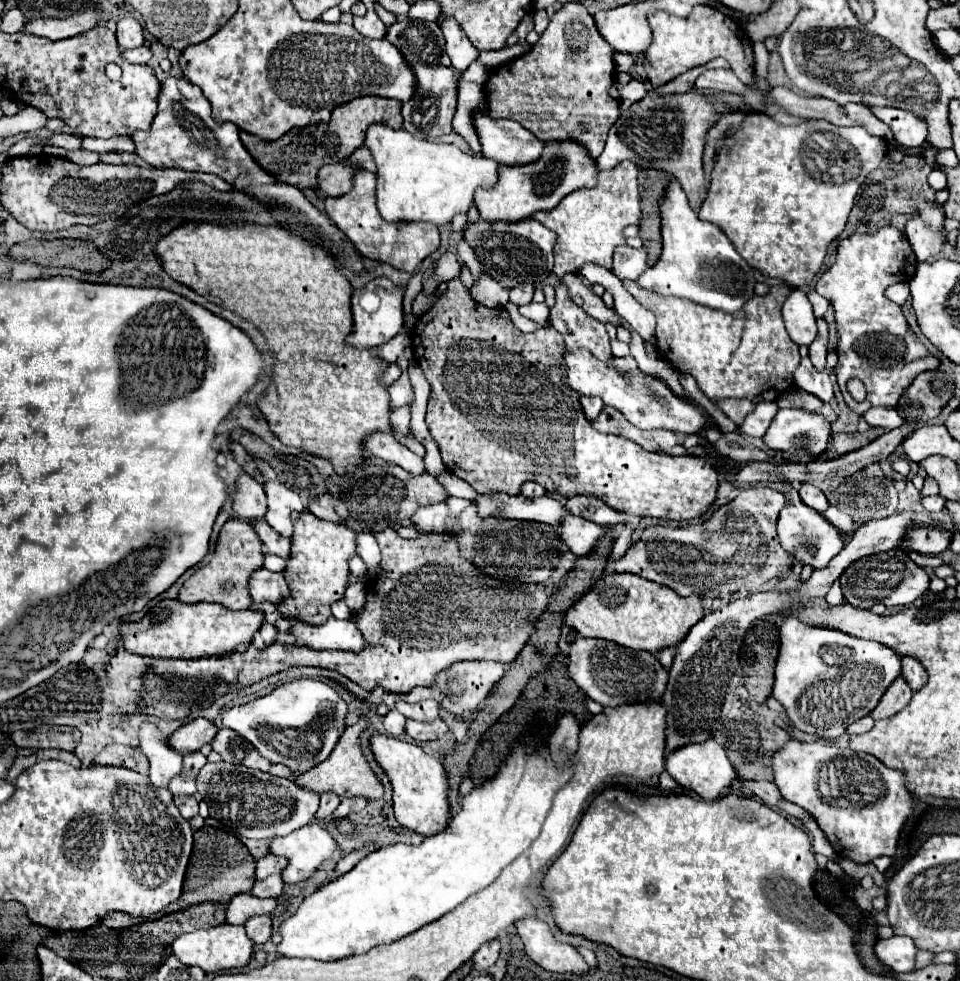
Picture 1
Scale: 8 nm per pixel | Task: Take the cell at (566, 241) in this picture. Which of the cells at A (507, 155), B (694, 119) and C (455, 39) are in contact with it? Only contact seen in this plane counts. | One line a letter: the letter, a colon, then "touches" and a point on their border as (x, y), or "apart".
A: apart
B: touches (620, 163)
C: apart

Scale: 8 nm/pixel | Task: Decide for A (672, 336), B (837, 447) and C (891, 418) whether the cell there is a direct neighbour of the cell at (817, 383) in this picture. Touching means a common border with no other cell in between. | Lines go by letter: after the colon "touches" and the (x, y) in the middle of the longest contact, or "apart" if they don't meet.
A: touches (793, 372)
B: apart
C: apart

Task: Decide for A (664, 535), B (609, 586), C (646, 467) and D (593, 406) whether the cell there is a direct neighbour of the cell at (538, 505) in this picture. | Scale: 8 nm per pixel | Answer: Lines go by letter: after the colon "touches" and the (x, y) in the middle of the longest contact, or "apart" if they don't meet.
A: apart
B: apart
C: touches (510, 493)
D: apart

